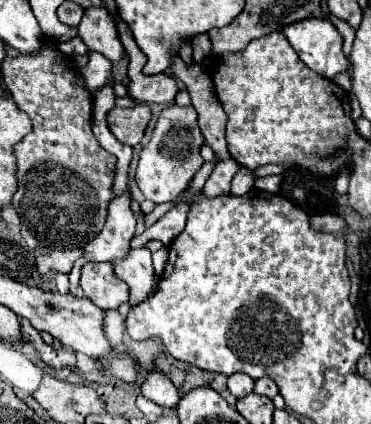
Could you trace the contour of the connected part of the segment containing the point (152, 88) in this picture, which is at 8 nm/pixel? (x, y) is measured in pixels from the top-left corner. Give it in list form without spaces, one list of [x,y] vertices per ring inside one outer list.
[[[116,17],[116,25],[118,25],[120,41],[130,57],[130,65],[128,65],[128,77],[130,77],[128,93],[130,93],[130,97],[136,101],[144,101],[144,103],[172,103],[178,93],[176,81],[166,73],[144,75],[142,69],[146,63],[146,55],[138,49],[134,37],[130,35],[126,23],[120,17]]]

